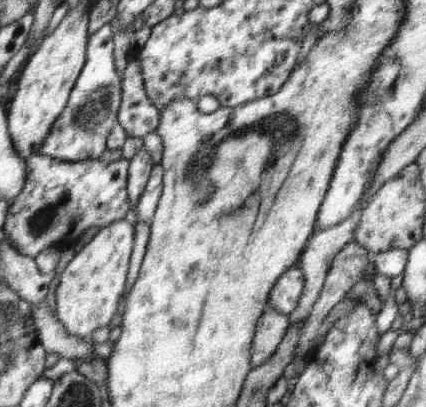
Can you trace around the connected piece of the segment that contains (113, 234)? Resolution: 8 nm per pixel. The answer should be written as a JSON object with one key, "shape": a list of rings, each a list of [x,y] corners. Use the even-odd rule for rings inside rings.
{"shape":[[[130,219],[115,220],[101,228],[61,273],[55,302],[57,317],[69,334],[89,337],[95,330],[106,328],[115,316],[125,289],[135,234]]]}

